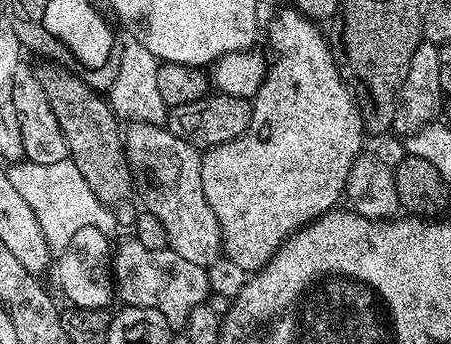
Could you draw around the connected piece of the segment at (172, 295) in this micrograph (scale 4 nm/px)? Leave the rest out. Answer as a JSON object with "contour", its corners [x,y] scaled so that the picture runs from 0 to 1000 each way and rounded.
{"contour":[[[282,692],[264,721],[259,712],[251,724],[248,788],[257,860],[264,875],[271,869],[273,887],[337,890],[337,901],[355,901],[373,924],[379,948],[410,945],[424,901],[437,884],[459,881],[470,849],[459,782],[399,750],[375,718],[328,727],[295,692]]]}

